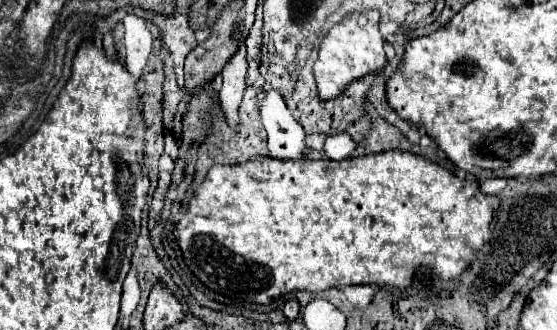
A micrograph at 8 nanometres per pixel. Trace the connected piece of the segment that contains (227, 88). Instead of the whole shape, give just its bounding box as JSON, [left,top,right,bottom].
[218,40,248,130]

